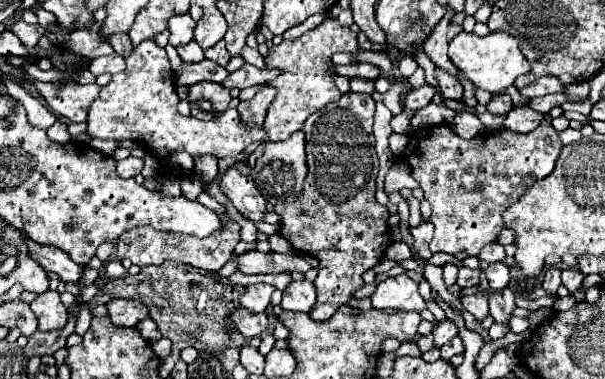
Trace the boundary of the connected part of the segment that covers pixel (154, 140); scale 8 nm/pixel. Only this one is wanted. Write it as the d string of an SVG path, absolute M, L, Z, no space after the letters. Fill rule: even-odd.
M152 39L148 41L142 41L140 45L134 47L134 53L126 59L126 71L118 73L112 77L112 81L102 87L102 93L100 97L92 103L92 109L88 111L88 135L90 137L98 137L98 139L132 139L132 141L138 141L138 143L144 143L148 153L152 153L158 163L162 165L170 165L172 161L172 155L176 149L180 151L186 151L190 153L194 159L202 157L202 155L214 155L216 159L222 159L222 157L228 157L228 155L242 155L244 149L252 143L264 143L268 139L268 133L266 129L262 127L244 127L242 125L242 119L240 119L240 113L236 109L228 109L224 111L220 117L212 119L210 123L208 121L200 121L192 115L184 117L178 113L176 105L178 105L178 95L176 95L176 87L174 87L174 73L170 69L170 63L168 63L168 55L162 47L158 47Z

